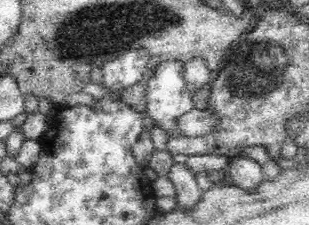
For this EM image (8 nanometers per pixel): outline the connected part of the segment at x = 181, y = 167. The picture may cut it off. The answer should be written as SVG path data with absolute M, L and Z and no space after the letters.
M183 158L174 160L172 169L166 173L165 177L172 181L176 188L177 205L196 205L200 201L202 191L198 187L194 173L190 171L188 163L185 163Z

